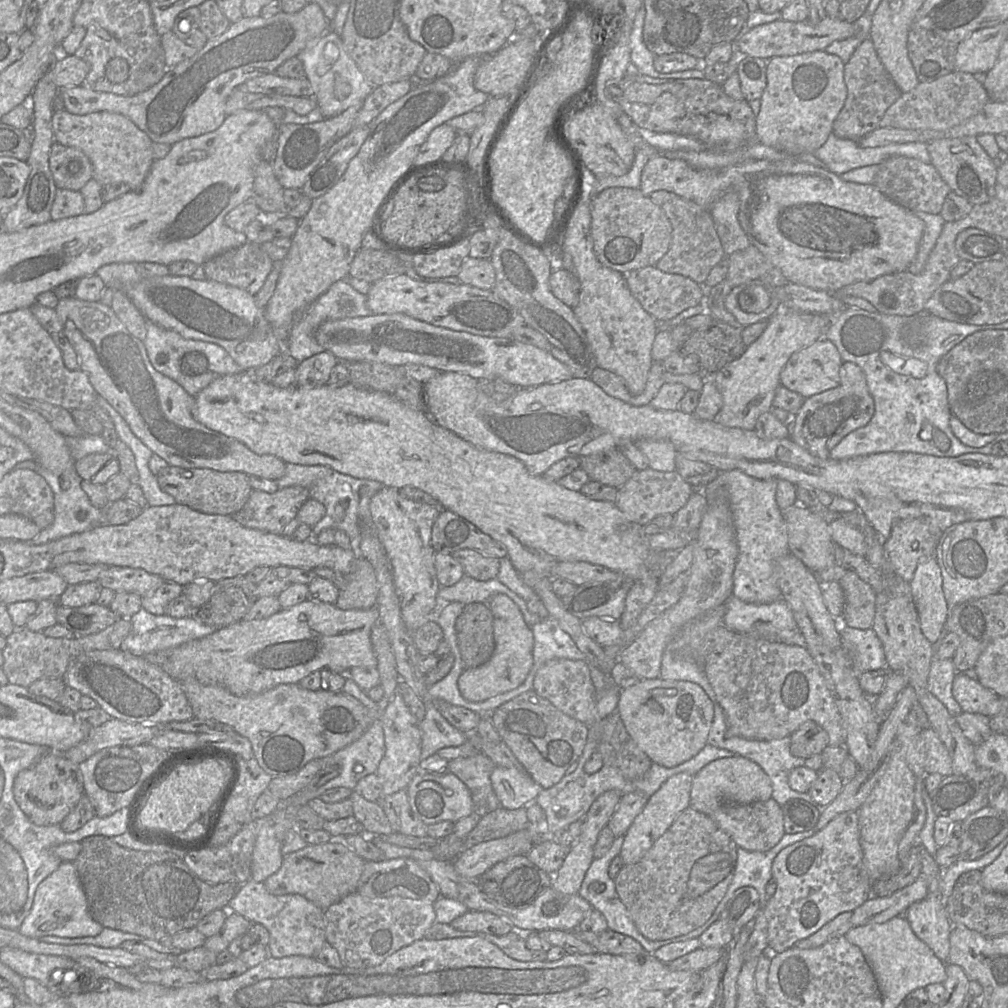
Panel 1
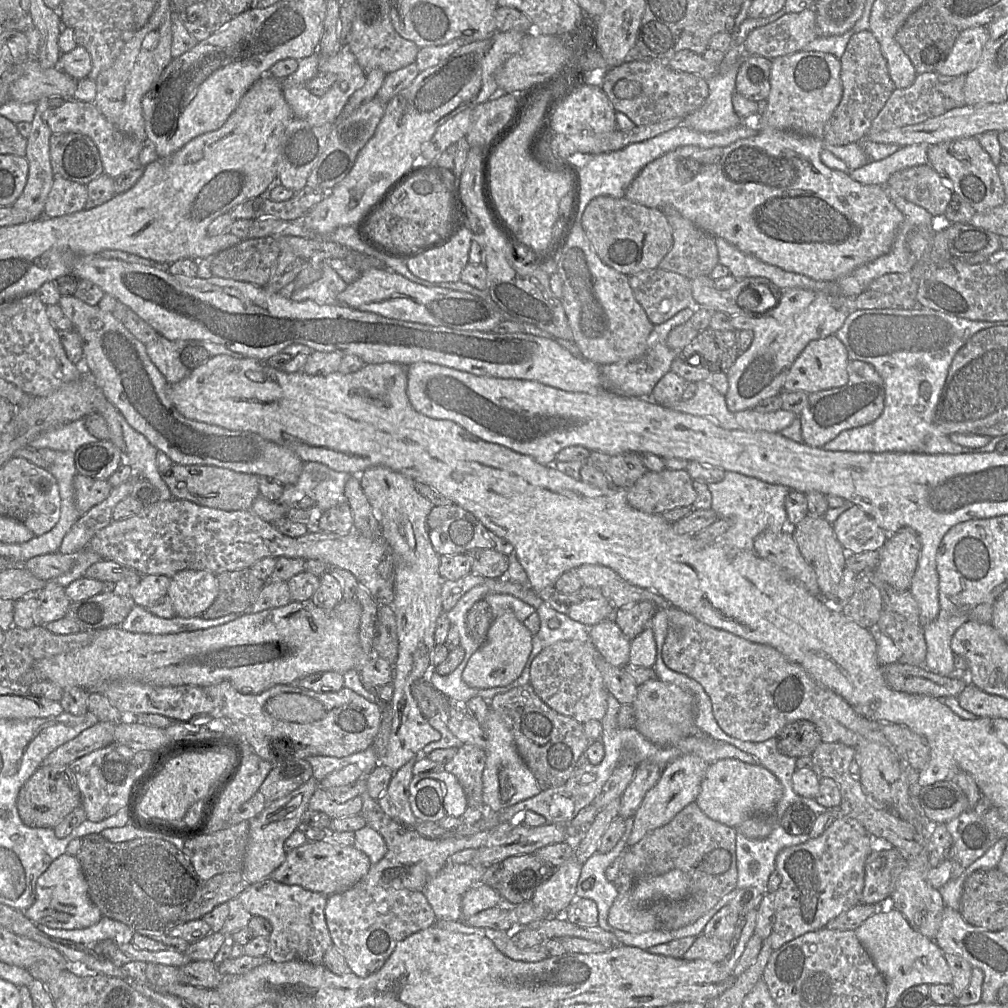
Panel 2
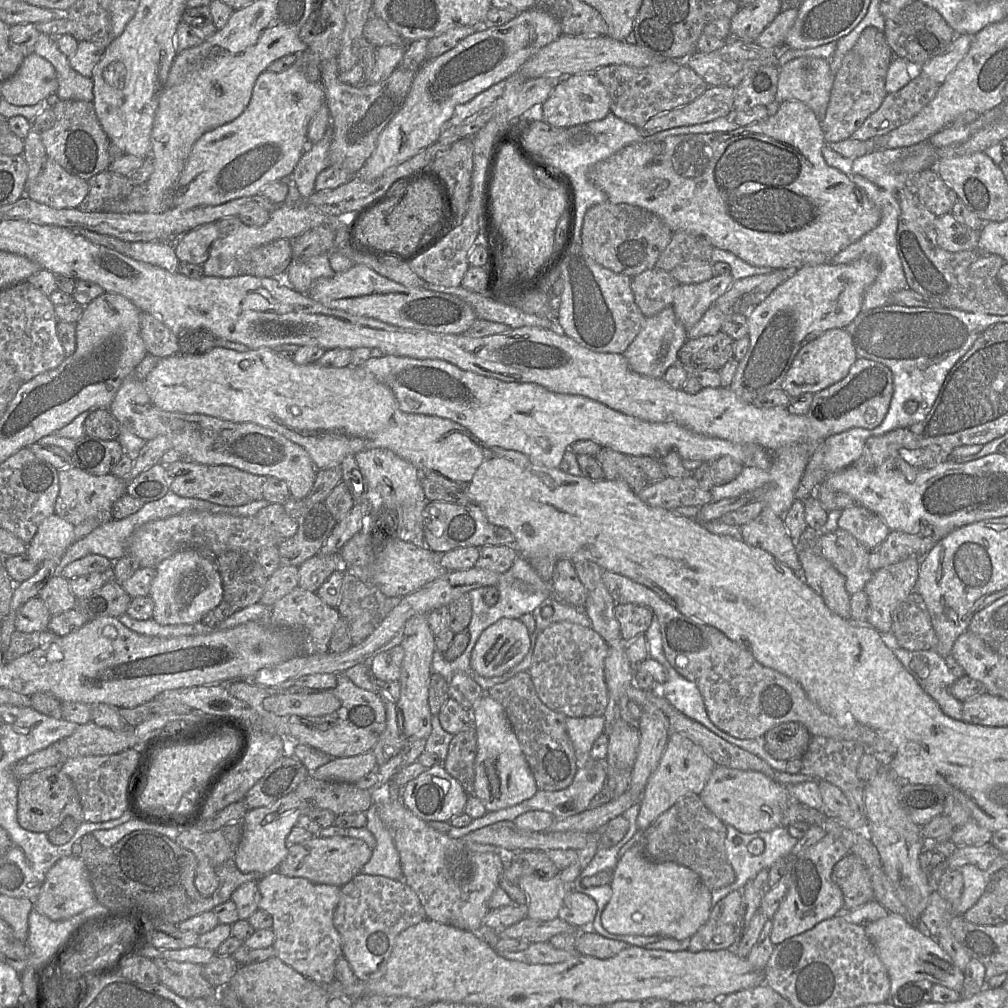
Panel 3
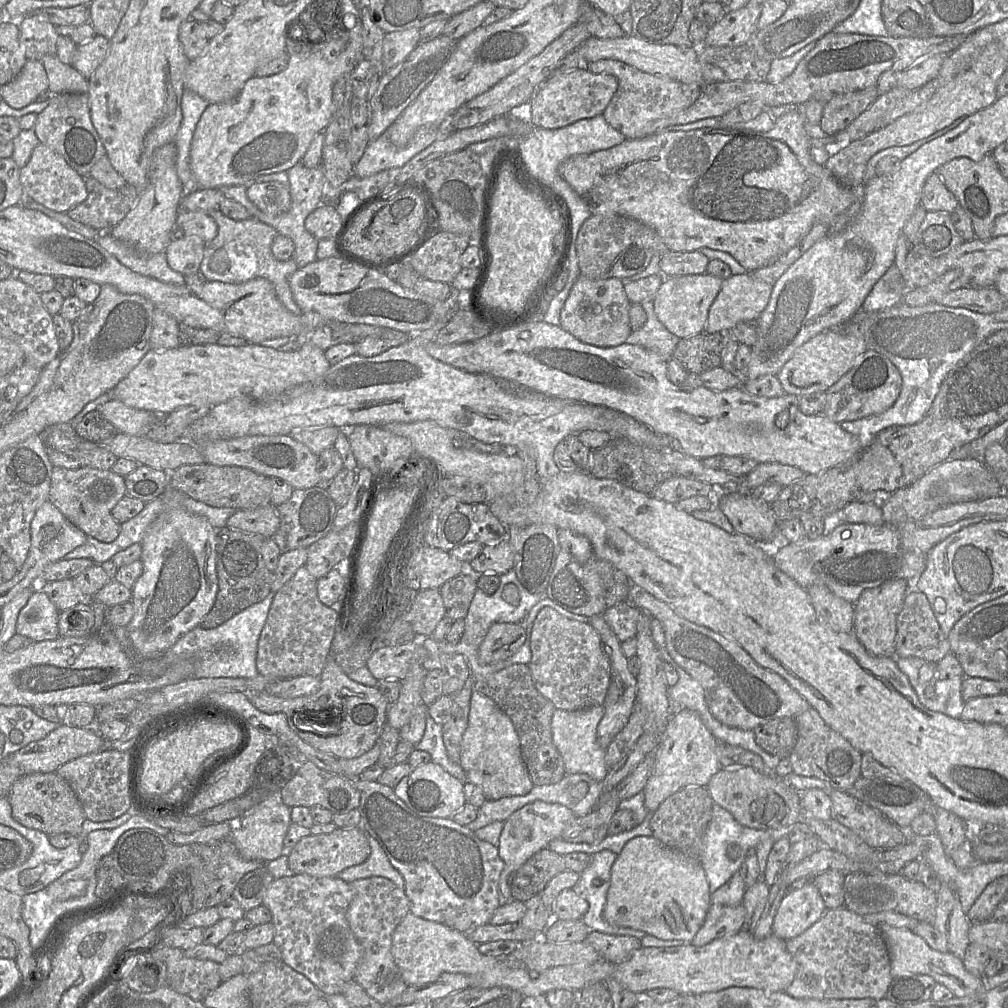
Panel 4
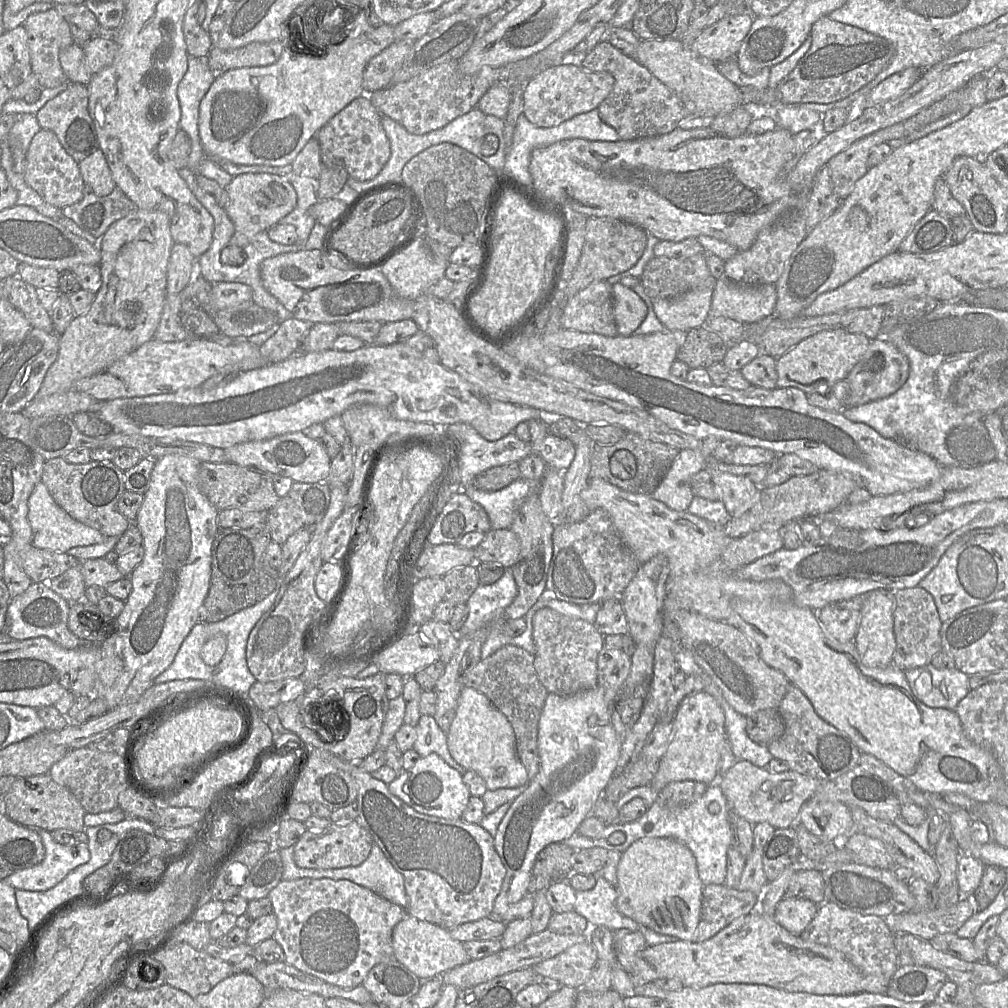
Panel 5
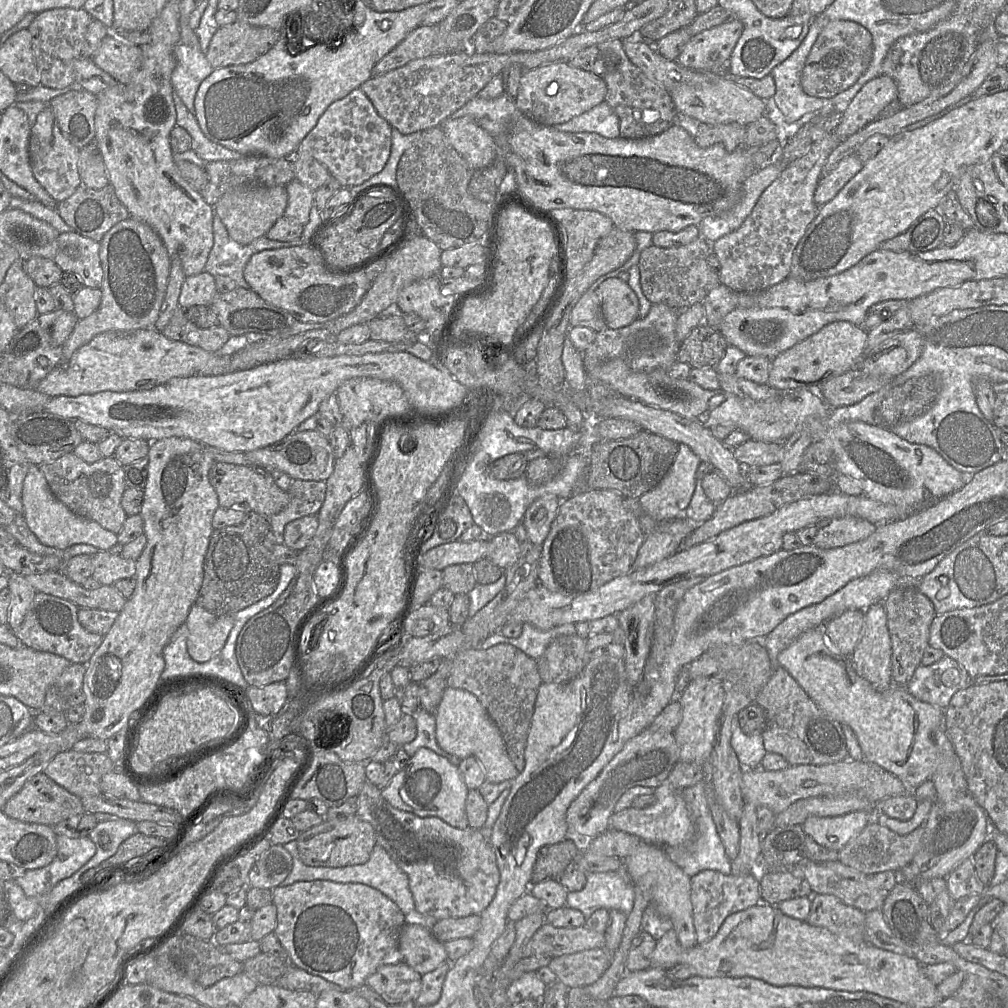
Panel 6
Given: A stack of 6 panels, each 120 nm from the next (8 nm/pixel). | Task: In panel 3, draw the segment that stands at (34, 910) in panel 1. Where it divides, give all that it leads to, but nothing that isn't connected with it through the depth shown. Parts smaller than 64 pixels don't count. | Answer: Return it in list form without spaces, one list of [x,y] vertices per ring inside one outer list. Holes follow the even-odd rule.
[[[71,855],[58,860],[46,873],[33,908],[50,920],[64,920],[92,907],[97,899],[90,882],[89,872],[79,856]]]

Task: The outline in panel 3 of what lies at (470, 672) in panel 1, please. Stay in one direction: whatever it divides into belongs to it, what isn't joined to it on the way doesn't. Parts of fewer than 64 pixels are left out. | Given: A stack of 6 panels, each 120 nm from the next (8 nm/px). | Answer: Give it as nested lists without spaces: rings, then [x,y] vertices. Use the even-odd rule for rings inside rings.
[[[503,617],[482,632],[471,652],[470,666],[485,678],[501,676],[525,658],[530,642],[528,630],[519,619]]]

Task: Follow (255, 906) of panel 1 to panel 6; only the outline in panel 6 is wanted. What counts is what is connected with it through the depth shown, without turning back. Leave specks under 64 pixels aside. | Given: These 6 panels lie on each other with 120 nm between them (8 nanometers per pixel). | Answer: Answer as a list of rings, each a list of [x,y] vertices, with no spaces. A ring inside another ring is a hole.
[[[328,880],[297,881],[272,889],[272,903],[277,909],[277,926],[274,933],[288,952],[289,962],[344,990],[364,985],[366,979],[383,965],[403,962],[399,938],[405,925],[404,914],[391,899],[373,887]]]

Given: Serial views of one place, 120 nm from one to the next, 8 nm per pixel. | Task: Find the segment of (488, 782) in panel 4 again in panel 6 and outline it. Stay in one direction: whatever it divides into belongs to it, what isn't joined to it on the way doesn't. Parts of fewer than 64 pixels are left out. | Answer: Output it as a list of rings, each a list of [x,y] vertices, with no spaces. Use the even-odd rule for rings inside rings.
[[[446,688],[436,710],[436,740],[447,753],[460,760],[475,757],[482,765],[486,780],[500,783],[519,774],[509,758],[503,737],[477,697],[467,690]]]

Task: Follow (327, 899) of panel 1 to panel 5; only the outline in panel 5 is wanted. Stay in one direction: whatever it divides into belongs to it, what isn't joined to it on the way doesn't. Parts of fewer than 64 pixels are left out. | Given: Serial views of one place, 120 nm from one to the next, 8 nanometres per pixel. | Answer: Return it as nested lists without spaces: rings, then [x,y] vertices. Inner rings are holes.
[[[357,820],[350,823],[331,823],[323,830],[306,830],[295,843],[294,861],[301,868],[334,869],[362,864],[370,855],[374,840]]]

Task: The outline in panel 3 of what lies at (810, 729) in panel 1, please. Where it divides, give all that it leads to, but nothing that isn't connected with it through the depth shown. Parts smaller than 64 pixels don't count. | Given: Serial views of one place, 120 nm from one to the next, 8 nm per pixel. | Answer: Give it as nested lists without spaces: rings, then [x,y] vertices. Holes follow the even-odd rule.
[[[798,722],[774,726],[764,734],[765,748],[777,760],[801,759],[808,749],[811,733]]]

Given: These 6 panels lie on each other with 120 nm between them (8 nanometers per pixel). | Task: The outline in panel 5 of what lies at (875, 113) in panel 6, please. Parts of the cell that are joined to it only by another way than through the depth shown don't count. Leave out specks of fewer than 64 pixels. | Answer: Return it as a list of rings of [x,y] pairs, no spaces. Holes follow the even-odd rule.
[[[908,67],[881,81],[865,98],[865,107],[898,97],[910,88],[922,75],[924,69]]]

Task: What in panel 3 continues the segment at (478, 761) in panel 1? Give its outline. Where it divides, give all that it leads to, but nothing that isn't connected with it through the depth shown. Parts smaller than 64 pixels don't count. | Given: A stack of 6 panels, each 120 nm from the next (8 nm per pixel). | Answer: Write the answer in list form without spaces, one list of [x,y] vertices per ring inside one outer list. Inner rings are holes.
[[[473,717],[472,727],[453,735],[443,762],[446,771],[461,784],[468,795],[474,794],[476,754],[477,737]]]

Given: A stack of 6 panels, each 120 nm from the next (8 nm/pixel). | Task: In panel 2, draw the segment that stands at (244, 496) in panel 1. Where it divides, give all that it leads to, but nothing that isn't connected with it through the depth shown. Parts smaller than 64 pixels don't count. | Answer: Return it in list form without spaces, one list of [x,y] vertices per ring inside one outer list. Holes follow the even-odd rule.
[[[173,463],[164,472],[163,482],[174,499],[188,500],[200,506],[225,510],[250,510],[260,495],[258,476],[210,465],[180,465]]]

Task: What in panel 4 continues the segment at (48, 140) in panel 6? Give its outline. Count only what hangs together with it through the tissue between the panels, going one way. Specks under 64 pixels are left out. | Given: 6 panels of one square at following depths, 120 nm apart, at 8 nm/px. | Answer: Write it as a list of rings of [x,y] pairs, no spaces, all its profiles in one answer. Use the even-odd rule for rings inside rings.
[[[41,143],[34,148],[28,163],[20,168],[20,181],[23,198],[26,196],[56,212],[68,212],[88,196],[85,177],[77,173],[60,154]]]

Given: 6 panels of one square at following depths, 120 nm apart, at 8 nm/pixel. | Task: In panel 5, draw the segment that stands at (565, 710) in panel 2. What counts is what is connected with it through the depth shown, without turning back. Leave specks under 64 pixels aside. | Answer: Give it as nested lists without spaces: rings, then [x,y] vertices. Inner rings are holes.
[[[550,608],[538,610],[532,622],[536,648],[534,668],[548,693],[571,696],[595,688],[598,685],[597,659],[603,647],[603,634],[594,624],[569,618]]]

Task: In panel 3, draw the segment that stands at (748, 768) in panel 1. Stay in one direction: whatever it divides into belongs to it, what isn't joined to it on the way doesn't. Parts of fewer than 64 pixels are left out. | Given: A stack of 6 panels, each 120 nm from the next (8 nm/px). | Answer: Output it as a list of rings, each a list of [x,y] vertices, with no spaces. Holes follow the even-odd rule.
[[[716,765],[699,794],[703,804],[725,825],[752,834],[782,826],[791,802],[788,788],[761,772]]]

